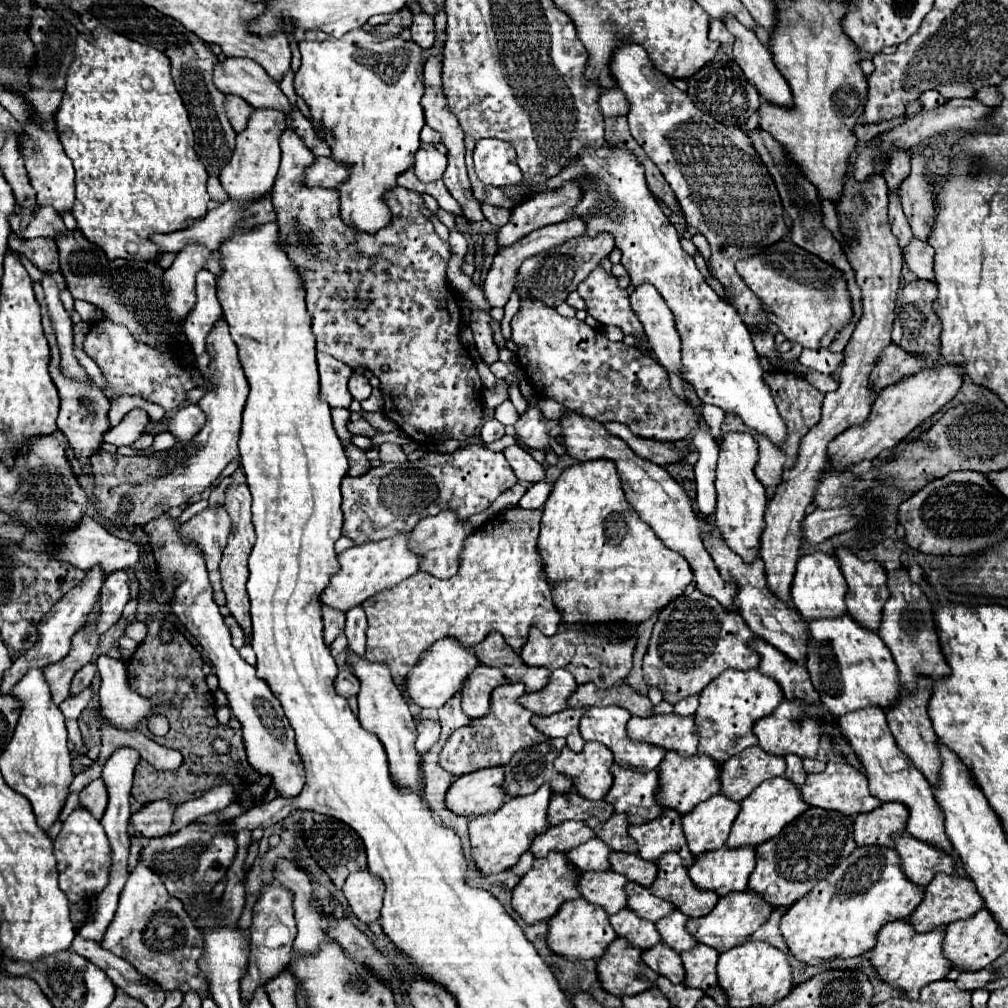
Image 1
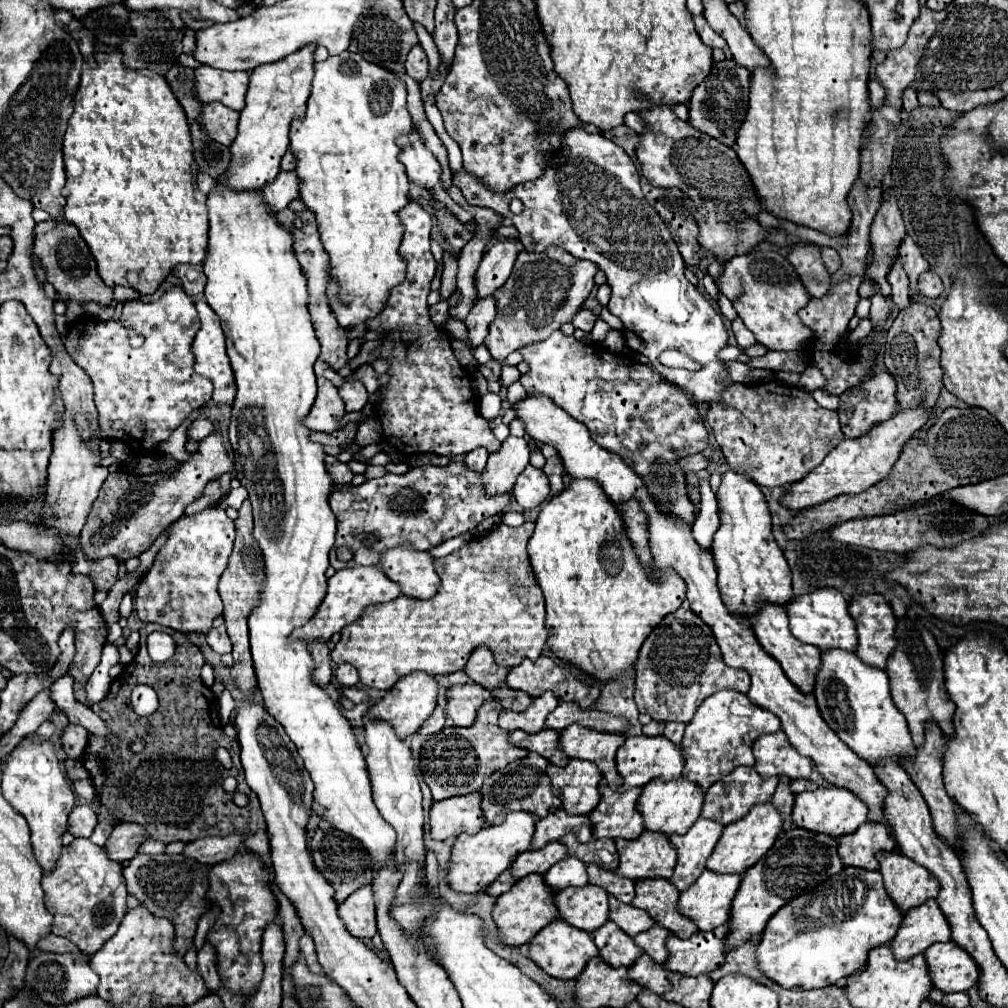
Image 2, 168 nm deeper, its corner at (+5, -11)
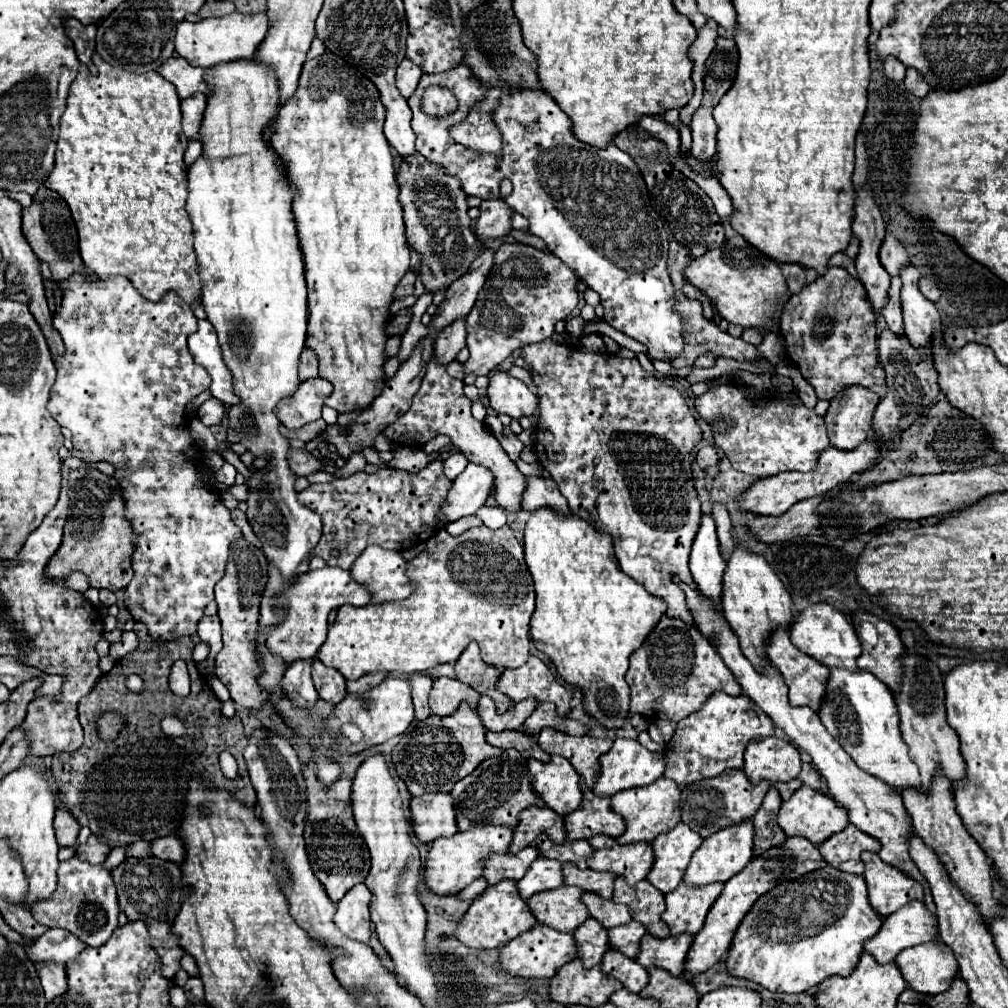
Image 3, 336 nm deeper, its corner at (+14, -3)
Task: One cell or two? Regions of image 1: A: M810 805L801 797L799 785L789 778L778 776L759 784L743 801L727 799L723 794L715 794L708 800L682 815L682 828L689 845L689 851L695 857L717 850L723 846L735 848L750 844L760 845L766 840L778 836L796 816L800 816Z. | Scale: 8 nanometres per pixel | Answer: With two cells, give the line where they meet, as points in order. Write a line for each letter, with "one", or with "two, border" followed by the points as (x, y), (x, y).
A: two, border (740, 801), (740, 809), (732, 822), (726, 837), (726, 844)

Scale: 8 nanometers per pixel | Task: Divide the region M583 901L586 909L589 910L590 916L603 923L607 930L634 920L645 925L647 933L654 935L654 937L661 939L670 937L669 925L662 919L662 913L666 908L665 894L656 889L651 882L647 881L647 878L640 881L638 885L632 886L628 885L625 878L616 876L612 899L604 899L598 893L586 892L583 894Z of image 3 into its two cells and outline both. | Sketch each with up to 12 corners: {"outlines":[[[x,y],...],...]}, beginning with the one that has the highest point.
{"outlines":[[[616,876],[612,900],[661,939],[665,894],[651,882],[628,885]],[[584,893],[590,916],[607,930],[632,920],[626,905]]]}

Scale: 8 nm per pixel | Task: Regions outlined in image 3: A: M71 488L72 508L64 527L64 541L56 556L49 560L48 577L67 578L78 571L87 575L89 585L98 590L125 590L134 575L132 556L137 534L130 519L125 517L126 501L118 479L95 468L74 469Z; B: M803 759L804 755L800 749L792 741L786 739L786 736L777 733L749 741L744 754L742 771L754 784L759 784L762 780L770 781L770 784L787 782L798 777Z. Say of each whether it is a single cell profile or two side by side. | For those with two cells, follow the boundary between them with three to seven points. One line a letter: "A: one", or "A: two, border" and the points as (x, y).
A: one
B: one

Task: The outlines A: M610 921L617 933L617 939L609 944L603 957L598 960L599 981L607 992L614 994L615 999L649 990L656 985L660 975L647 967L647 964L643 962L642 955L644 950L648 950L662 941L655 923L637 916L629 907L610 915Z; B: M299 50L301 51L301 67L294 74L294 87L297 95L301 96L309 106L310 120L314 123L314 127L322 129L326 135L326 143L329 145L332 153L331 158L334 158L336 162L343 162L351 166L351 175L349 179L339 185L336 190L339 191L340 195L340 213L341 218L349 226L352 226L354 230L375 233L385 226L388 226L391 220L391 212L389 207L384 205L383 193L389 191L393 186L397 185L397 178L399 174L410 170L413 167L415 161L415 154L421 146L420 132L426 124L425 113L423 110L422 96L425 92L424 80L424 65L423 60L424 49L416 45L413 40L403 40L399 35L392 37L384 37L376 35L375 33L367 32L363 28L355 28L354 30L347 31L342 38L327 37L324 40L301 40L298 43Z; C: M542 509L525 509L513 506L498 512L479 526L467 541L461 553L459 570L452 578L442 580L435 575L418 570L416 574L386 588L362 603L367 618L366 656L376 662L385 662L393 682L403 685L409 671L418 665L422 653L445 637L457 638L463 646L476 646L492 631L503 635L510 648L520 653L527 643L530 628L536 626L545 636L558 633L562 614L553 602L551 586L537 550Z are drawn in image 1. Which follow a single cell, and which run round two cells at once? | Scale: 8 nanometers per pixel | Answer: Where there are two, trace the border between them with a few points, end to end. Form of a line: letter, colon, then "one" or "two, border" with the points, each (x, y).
A: two, border (617, 937), (622, 936), (626, 938), (642, 951)
B: one
C: one

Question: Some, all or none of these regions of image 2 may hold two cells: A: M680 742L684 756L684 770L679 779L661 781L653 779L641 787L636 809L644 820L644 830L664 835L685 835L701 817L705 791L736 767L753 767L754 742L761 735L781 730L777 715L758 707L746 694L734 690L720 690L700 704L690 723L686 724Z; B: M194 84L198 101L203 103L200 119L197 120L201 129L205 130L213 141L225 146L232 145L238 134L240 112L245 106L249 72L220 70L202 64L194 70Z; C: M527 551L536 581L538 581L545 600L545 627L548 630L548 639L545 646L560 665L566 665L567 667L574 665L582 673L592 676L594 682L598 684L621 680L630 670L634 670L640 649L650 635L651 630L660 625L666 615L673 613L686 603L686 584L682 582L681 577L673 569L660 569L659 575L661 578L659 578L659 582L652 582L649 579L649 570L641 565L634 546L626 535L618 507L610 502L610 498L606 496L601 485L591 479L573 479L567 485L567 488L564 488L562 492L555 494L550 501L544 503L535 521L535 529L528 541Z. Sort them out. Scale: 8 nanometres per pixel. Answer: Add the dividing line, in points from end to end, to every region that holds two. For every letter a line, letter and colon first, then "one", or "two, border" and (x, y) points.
A: two, border (681, 778), (684, 777), (694, 782), (704, 791)
B: two, border (203, 104), (210, 101), (218, 101), (239, 112)
C: one

